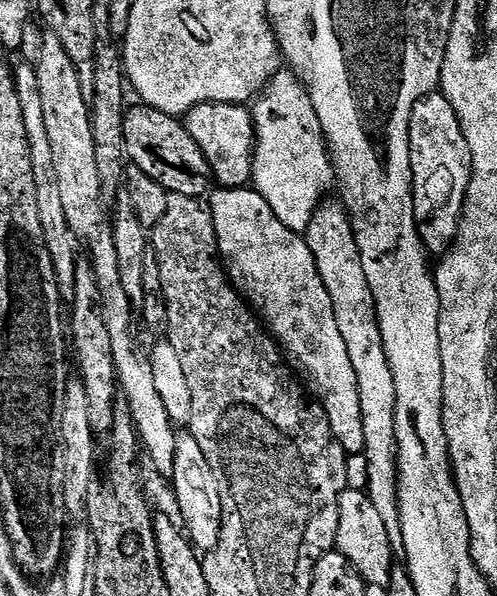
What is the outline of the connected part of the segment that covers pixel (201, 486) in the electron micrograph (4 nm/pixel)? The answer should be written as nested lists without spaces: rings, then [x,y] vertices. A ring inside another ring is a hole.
[[[181,434],[177,437],[171,483],[173,483],[173,496],[177,499],[176,515],[179,520],[181,515],[180,523],[188,535],[189,543],[201,554],[215,550],[221,533],[219,482],[215,482],[215,474],[211,466],[207,466],[207,458],[203,458],[203,449],[194,436]]]

